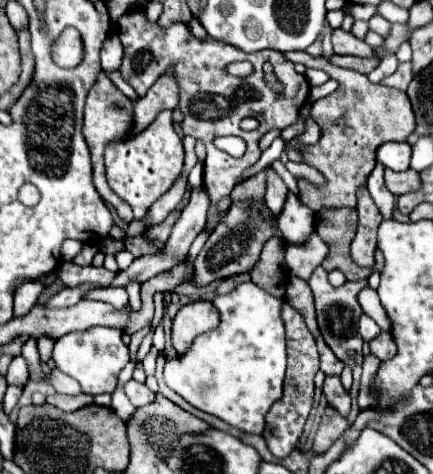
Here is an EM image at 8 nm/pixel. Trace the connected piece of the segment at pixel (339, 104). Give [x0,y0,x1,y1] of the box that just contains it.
[284,51,416,213]

